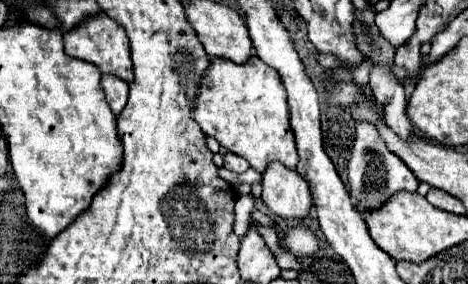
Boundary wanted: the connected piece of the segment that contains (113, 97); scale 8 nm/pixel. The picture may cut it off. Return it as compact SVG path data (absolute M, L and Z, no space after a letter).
M103 76L101 78L101 88L105 92L105 98L111 106L111 110L115 114L119 114L127 102L127 92L129 92L129 84L115 78L115 76Z

